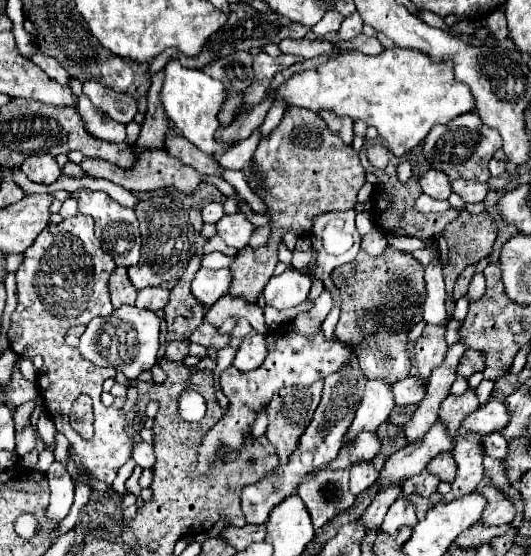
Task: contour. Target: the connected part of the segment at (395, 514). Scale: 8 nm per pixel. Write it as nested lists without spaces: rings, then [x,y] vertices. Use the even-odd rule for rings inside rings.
[[[401,494],[393,502],[393,506],[389,508],[389,512],[387,512],[387,516],[385,516],[383,524],[381,524],[381,530],[393,536],[393,534],[397,534],[397,530],[401,526],[411,526],[413,528],[415,522],[417,522],[417,518],[415,518],[415,506],[411,502],[407,502],[405,496]]]

